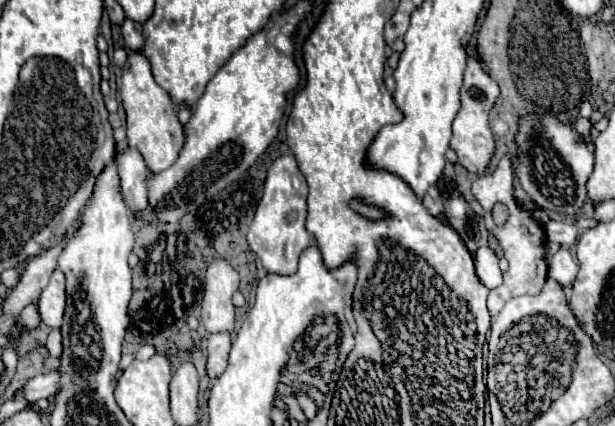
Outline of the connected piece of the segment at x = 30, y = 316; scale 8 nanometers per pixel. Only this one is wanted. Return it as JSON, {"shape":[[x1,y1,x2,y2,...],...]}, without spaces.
{"shape":[[36,303,34,305,28,305,22,313,20,313,20,319,16,325,22,325,24,331,30,331,30,329,36,329,40,323,40,317,38,317,38,309,36,309]]}

